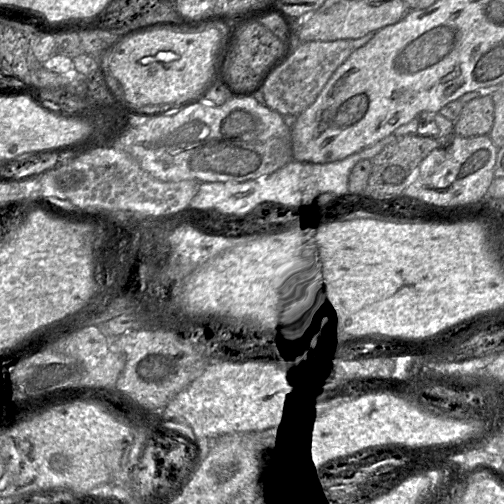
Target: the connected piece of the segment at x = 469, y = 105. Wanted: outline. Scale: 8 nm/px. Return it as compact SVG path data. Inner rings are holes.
M483 94L468 101L454 122L452 133L462 137L486 135L493 124L493 99Z

